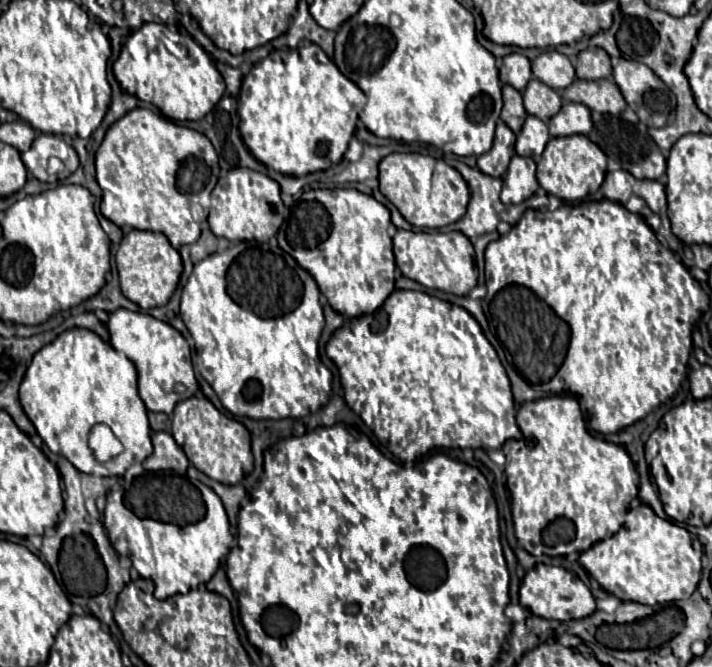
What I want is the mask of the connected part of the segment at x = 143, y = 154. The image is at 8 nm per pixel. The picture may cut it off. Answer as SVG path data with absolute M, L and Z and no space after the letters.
M146 107L128 111L122 119L112 123L96 151L96 181L102 187L102 215L118 227L128 225L132 229L164 233L176 249L196 243L200 239L200 225L192 219L190 203L176 189L174 179L182 157L200 157L200 153L206 165L218 165L218 155L206 135L168 121Z

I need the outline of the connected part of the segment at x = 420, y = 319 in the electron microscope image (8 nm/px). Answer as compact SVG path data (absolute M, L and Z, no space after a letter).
M395 289L378 311L374 311L370 315L354 317L346 325L336 329L334 335L330 337L330 341L326 343L326 355L336 363L338 371L340 371L340 381L344 377L342 389L344 389L344 399L350 405L350 409L362 417L362 421L374 431L378 441L400 461L414 461L420 455L424 455L436 447L444 447L444 449L454 449L454 447L458 447L458 449L466 449L466 447L470 447L470 449L500 449L508 439L522 439L522 431L514 417L516 407L514 407L508 375L506 375L494 347L484 337L478 321L466 309L462 309L458 305L452 305L448 301L442 301L442 299L422 293L422 291Z

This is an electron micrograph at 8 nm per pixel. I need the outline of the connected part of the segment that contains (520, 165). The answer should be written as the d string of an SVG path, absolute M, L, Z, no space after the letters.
M514 155L510 161L510 167L504 175L504 187L502 187L502 203L504 205L516 205L532 197L538 189L536 179L536 163L530 157Z

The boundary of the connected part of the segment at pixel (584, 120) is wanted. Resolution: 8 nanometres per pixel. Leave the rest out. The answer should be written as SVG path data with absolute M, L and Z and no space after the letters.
M564 103L562 109L550 119L548 123L552 137L566 137L566 135L588 135L592 129L590 109L582 107L582 103Z

